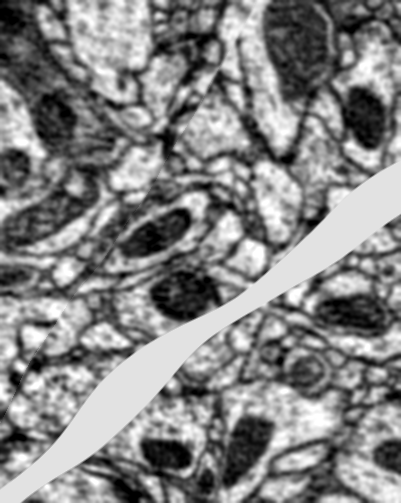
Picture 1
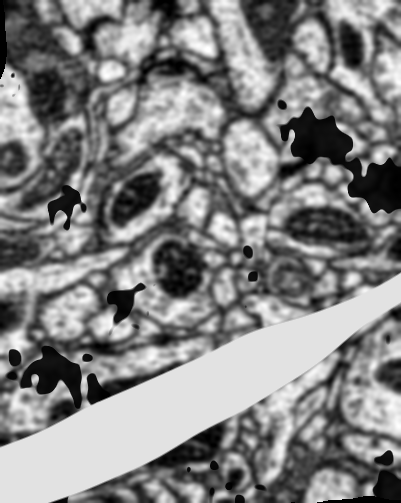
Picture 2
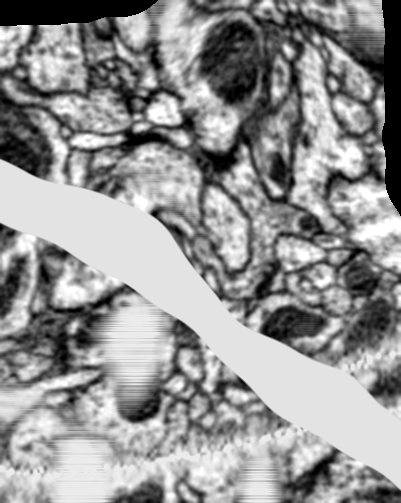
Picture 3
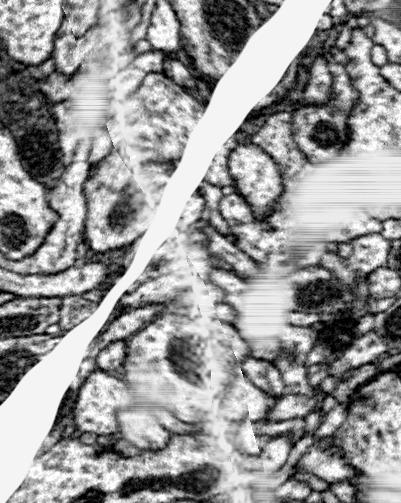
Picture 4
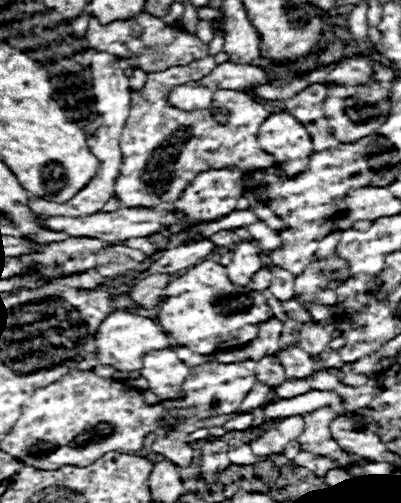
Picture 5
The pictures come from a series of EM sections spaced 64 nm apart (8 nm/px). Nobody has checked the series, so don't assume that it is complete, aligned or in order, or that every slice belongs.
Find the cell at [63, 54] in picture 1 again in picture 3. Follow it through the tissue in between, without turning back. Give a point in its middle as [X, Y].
[20, 267]

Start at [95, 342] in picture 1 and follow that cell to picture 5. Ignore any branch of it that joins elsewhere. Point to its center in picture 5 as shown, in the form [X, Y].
[165, 374]

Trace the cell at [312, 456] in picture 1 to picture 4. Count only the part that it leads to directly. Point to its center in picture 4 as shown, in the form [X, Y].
[275, 455]

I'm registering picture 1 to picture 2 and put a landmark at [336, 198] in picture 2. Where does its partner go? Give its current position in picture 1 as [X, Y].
[366, 292]

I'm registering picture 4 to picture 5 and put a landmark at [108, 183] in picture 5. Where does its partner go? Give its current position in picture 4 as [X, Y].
[71, 236]

